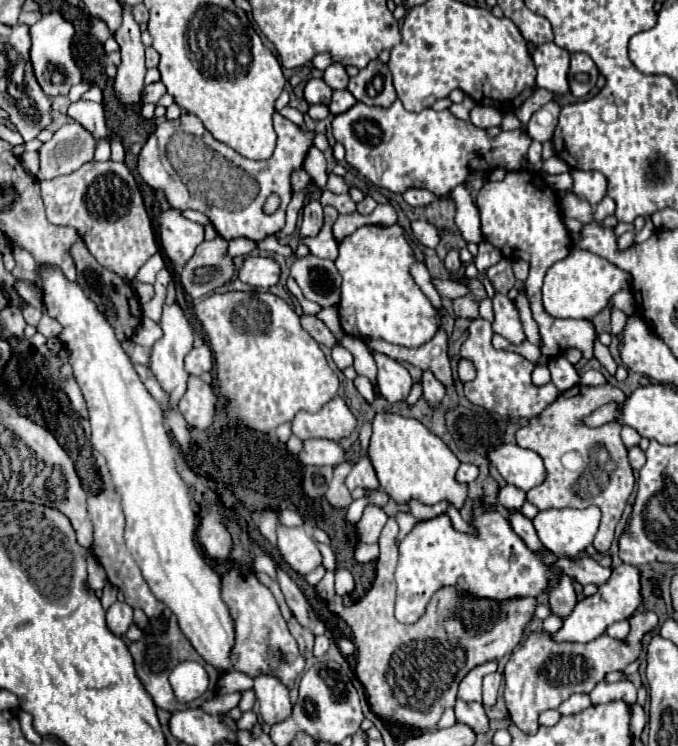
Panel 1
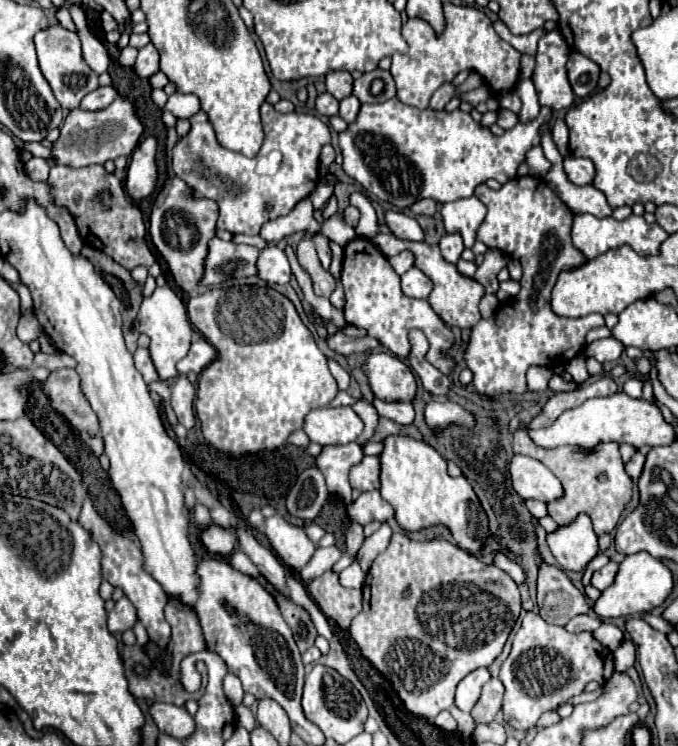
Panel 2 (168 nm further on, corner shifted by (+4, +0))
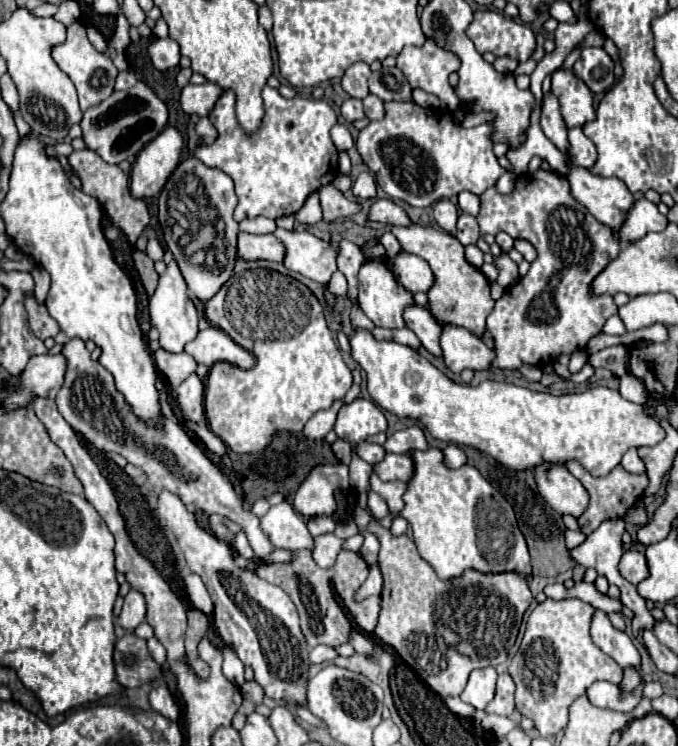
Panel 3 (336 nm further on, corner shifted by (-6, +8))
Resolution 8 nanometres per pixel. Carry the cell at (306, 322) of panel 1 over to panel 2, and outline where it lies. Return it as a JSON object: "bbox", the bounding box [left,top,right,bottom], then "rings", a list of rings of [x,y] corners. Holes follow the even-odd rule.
{"bbox":[325,333,379,355],"rings":[[[335,333],[335,335],[327,335],[325,337],[325,343],[329,345],[329,349],[333,349],[335,353],[341,353],[341,355],[351,355],[351,353],[359,353],[359,351],[367,351],[367,349],[375,349],[379,343],[377,339],[373,337],[363,337],[363,339],[357,339],[357,337],[347,337],[343,333]]]}

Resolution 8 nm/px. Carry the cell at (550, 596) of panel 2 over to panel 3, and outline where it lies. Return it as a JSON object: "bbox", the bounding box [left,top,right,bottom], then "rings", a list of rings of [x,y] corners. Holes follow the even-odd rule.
{"bbox":[591,611,641,669],"rings":[[[595,611],[591,623],[593,643],[623,669],[641,669],[641,655],[633,641],[615,629],[603,611]]]}

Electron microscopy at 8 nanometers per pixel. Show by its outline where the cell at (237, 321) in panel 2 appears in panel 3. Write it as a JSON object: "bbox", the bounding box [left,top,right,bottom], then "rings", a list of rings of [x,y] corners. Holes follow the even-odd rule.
{"bbox":[205,267,353,453],"rings":[[[261,267],[235,273],[207,303],[205,315],[257,359],[247,371],[215,363],[205,389],[209,429],[235,453],[261,451],[263,441],[269,443],[281,429],[299,433],[317,411],[343,399],[353,383],[351,369],[325,323],[323,305],[309,287],[289,275]]]}

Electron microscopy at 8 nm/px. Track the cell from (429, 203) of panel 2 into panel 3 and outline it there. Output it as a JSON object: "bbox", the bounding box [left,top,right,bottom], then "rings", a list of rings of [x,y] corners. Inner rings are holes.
{"bbox":[435,199,457,235],"rings":[[[443,199],[435,205],[435,221],[439,223],[439,227],[443,231],[447,231],[449,235],[455,235],[455,229],[457,229],[457,205]]]}

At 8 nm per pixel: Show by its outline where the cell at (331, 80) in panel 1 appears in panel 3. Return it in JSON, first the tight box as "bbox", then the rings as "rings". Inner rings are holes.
{"bbox":[341,63,371,99],"rings":[[[355,63],[345,71],[345,75],[341,79],[341,85],[351,97],[363,99],[363,97],[369,95],[369,89],[367,89],[369,75],[371,75],[371,69],[369,69],[367,63]]]}

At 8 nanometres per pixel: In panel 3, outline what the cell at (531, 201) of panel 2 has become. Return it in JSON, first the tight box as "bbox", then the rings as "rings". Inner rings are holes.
{"bbox":[477,169,621,371],"rings":[[[539,169],[537,173],[523,173],[517,177],[515,189],[509,195],[497,193],[495,187],[487,189],[481,197],[481,211],[477,215],[481,233],[497,235],[499,231],[507,231],[513,239],[527,239],[535,245],[539,257],[531,263],[531,269],[525,277],[521,277],[515,285],[507,287],[503,297],[495,303],[493,313],[487,319],[487,329],[495,337],[495,361],[493,367],[515,371],[521,365],[537,365],[543,367],[553,363],[563,353],[573,353],[585,349],[587,341],[601,333],[605,321],[617,313],[617,305],[611,295],[595,295],[591,293],[591,281],[621,253],[619,239],[613,239],[613,231],[607,225],[595,221],[579,201],[571,197],[569,181],[563,175],[553,171]]]}

